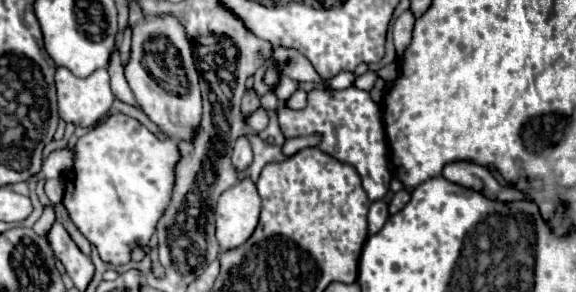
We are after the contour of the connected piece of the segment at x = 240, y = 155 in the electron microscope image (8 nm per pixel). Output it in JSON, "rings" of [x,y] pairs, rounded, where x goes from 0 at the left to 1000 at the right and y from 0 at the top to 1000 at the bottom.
{"rings":[[[417,466],[406,493],[406,521],[403,521],[403,562],[410,568],[410,582],[427,582],[438,555],[438,507],[434,507],[434,479],[431,466]]]}

